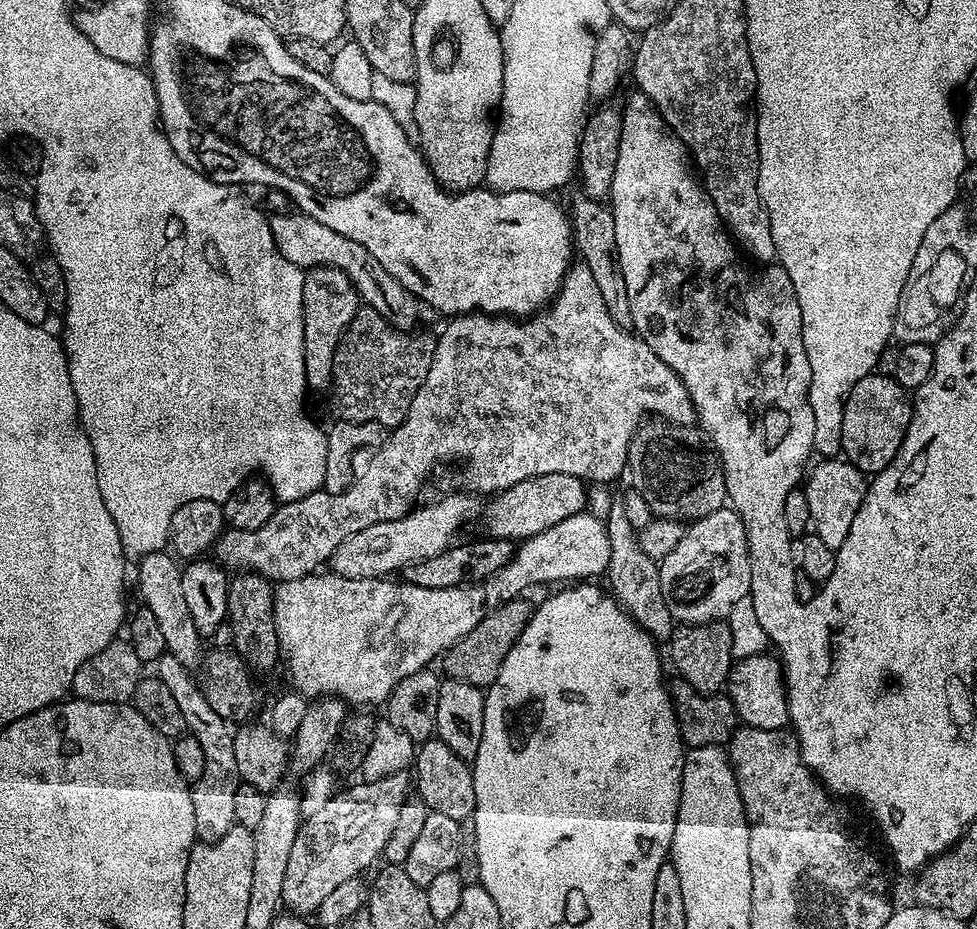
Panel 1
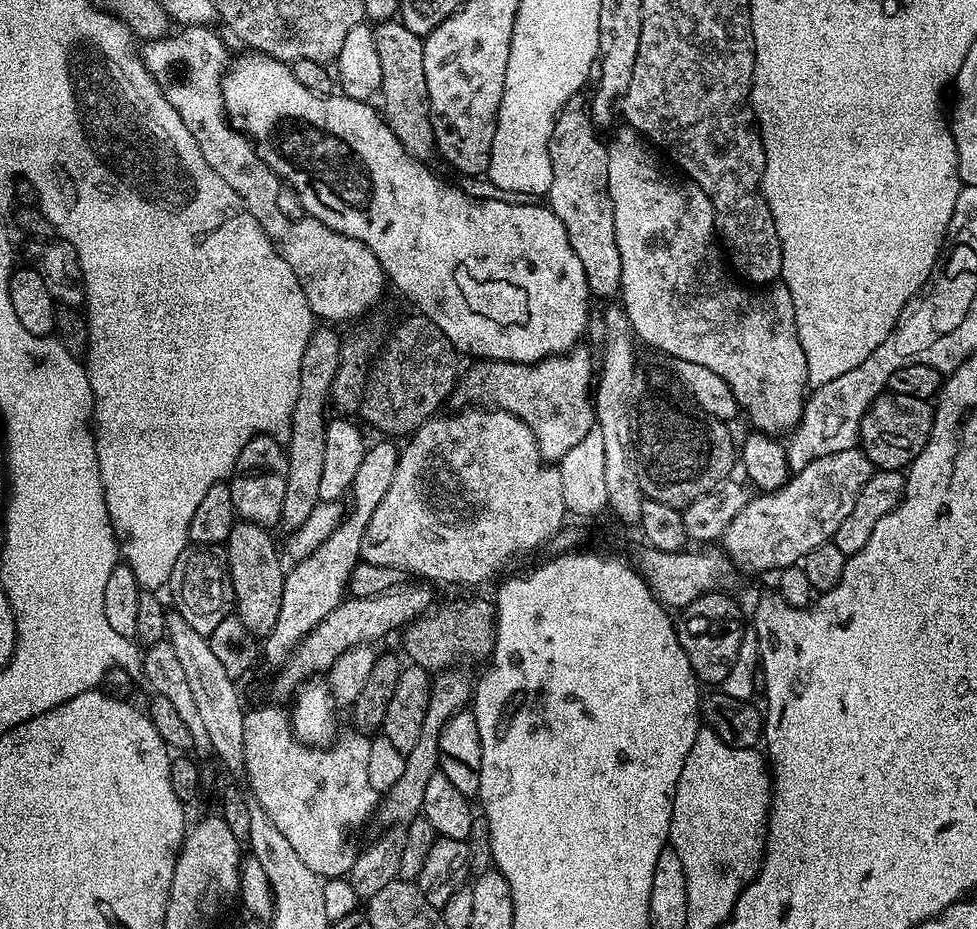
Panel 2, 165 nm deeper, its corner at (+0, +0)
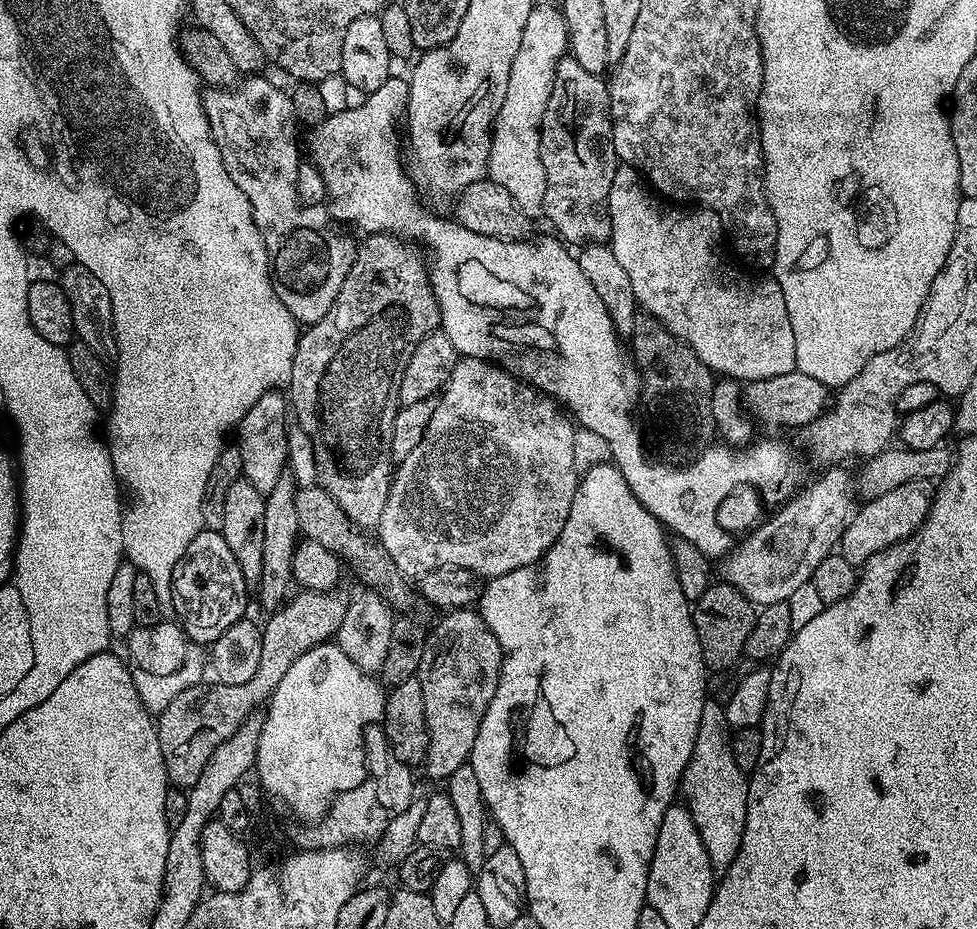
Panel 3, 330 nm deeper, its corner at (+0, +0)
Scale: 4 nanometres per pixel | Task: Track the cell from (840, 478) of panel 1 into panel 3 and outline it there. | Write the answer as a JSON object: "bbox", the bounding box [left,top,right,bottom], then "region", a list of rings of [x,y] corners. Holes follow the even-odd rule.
{"bbox":[838,480,934,566],"region":[[[927,480],[905,482],[903,486],[894,486],[894,490],[886,490],[886,494],[873,496],[864,505],[853,511],[849,521],[844,525],[840,536],[838,553],[847,562],[862,566],[874,554],[886,550],[899,540],[906,540],[912,533],[917,532],[920,525],[928,519],[932,508],[934,488]]]}

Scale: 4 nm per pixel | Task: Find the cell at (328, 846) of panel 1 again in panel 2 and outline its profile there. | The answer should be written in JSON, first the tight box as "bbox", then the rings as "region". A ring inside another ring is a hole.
{"bbox":[378,670,474,826],"region":[[[445,670],[435,673],[430,702],[426,706],[426,718],[422,721],[422,734],[418,734],[418,742],[414,742],[414,750],[410,750],[404,757],[404,773],[388,792],[383,793],[378,805],[378,818],[384,826],[396,826],[401,822],[413,820],[424,811],[426,798],[426,782],[437,772],[440,763],[438,738],[442,734],[442,726],[454,713],[469,707],[474,696],[474,680],[468,677],[464,670]]]}

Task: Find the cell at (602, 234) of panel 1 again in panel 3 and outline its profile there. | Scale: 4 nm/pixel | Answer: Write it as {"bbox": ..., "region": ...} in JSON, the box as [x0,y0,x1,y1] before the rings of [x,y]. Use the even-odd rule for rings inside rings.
{"bbox":[540,54,618,246],"region":[[[571,54],[564,55],[558,62],[554,86],[550,90],[550,102],[546,106],[546,114],[542,114],[540,161],[546,170],[546,198],[542,216],[556,227],[555,235],[572,246],[608,244],[612,238],[612,223],[608,213],[610,182],[614,182],[618,167],[612,141],[610,94],[605,77],[587,71]]]}

